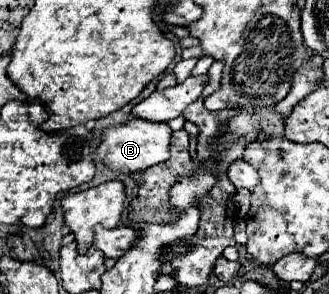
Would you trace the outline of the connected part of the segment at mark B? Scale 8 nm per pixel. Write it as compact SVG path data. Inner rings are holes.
M132 119L128 125L108 127L102 131L102 139L98 145L100 161L118 173L138 173L156 163L168 159L168 143L170 143L172 129L166 123L150 123L144 119Z

